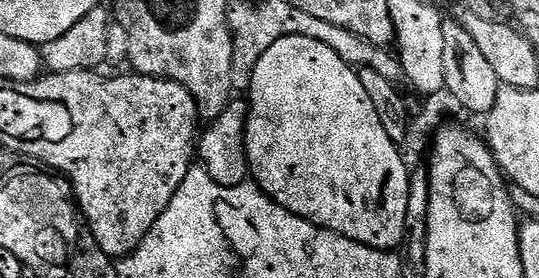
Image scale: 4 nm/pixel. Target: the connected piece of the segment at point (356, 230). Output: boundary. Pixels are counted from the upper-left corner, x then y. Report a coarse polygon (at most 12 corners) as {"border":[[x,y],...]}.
{"border":[[282,37],[257,59],[247,167],[370,249],[411,173],[358,72]]}

